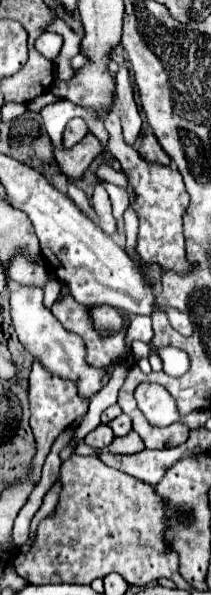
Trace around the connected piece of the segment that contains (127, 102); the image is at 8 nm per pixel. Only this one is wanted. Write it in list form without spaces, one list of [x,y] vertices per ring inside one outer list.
[[[122,66],[116,74],[116,102],[114,110],[120,114],[122,130],[124,130],[124,142],[128,146],[134,146],[136,140],[142,134],[142,116],[134,102],[134,88],[130,82],[128,70]]]

